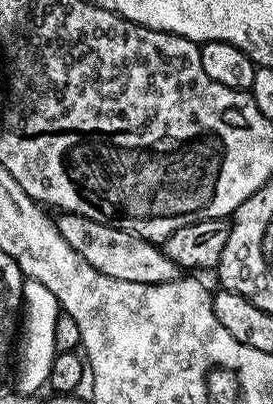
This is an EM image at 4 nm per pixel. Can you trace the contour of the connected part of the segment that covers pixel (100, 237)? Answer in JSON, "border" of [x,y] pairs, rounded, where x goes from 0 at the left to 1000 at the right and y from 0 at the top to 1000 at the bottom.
{"border":[[[216,527],[205,557],[220,584],[249,594],[249,604],[352,673],[381,673],[381,683],[410,683],[425,693],[469,693],[498,703],[601,703],[659,686],[659,663],[593,619],[590,606],[568,604],[542,589],[516,589],[465,569],[399,559],[366,545],[322,545],[322,535],[289,530]]]}

